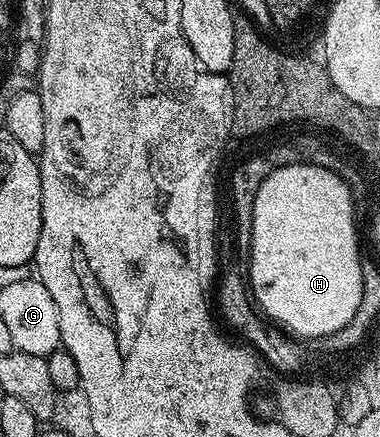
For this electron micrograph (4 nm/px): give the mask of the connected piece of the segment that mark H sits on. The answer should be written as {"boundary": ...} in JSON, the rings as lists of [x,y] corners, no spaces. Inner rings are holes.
{"boundary":[[[294,164],[292,169],[276,171],[274,178],[265,179],[264,184],[260,184],[260,192],[256,192],[256,204],[252,208],[249,289],[257,309],[271,323],[279,322],[299,334],[294,335],[299,339],[323,340],[336,333],[349,324],[360,305],[364,258],[360,253],[353,197],[347,183],[342,174],[333,174],[328,168]]]}

